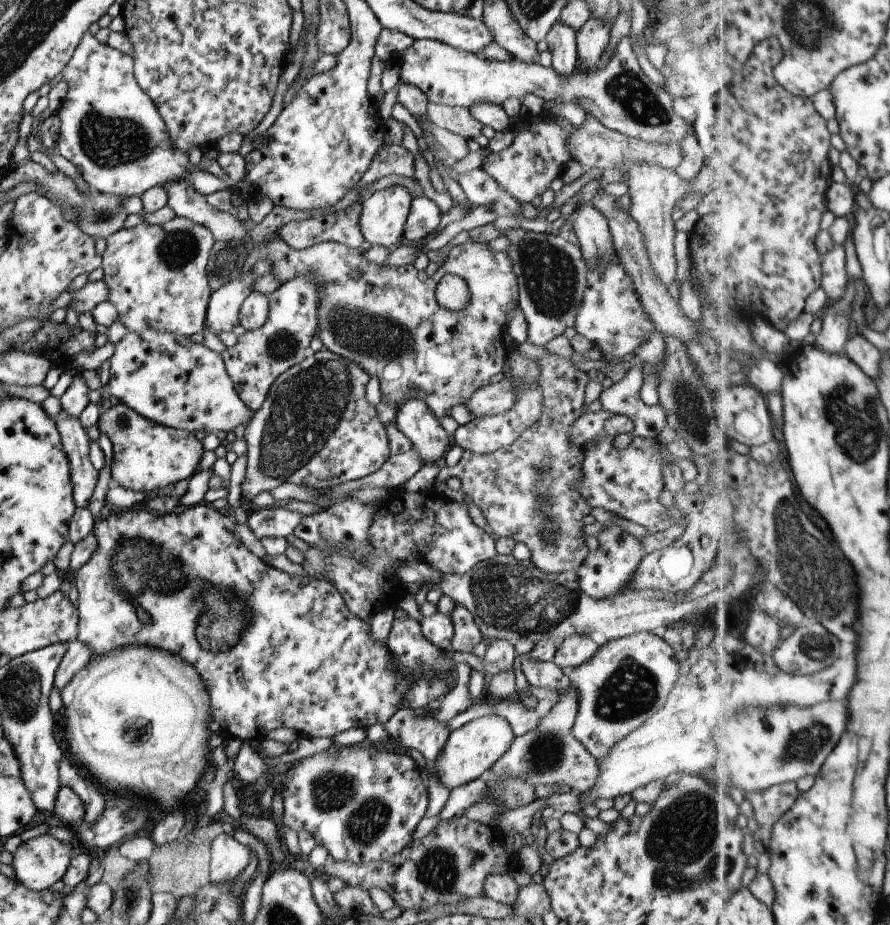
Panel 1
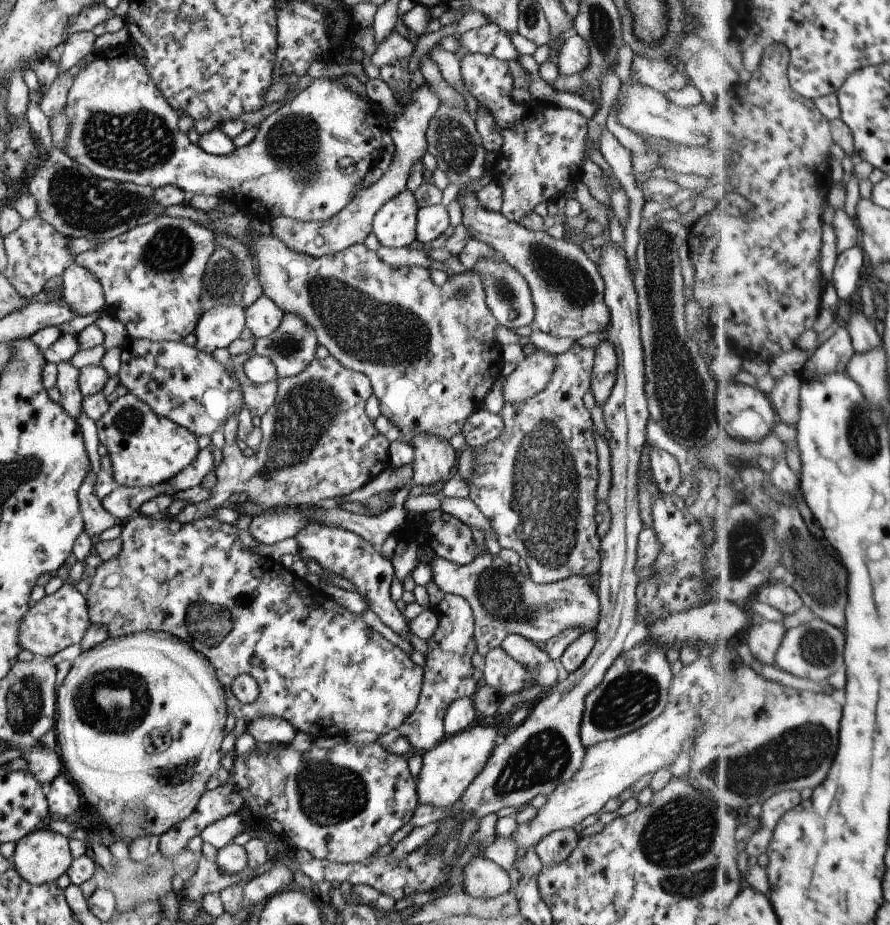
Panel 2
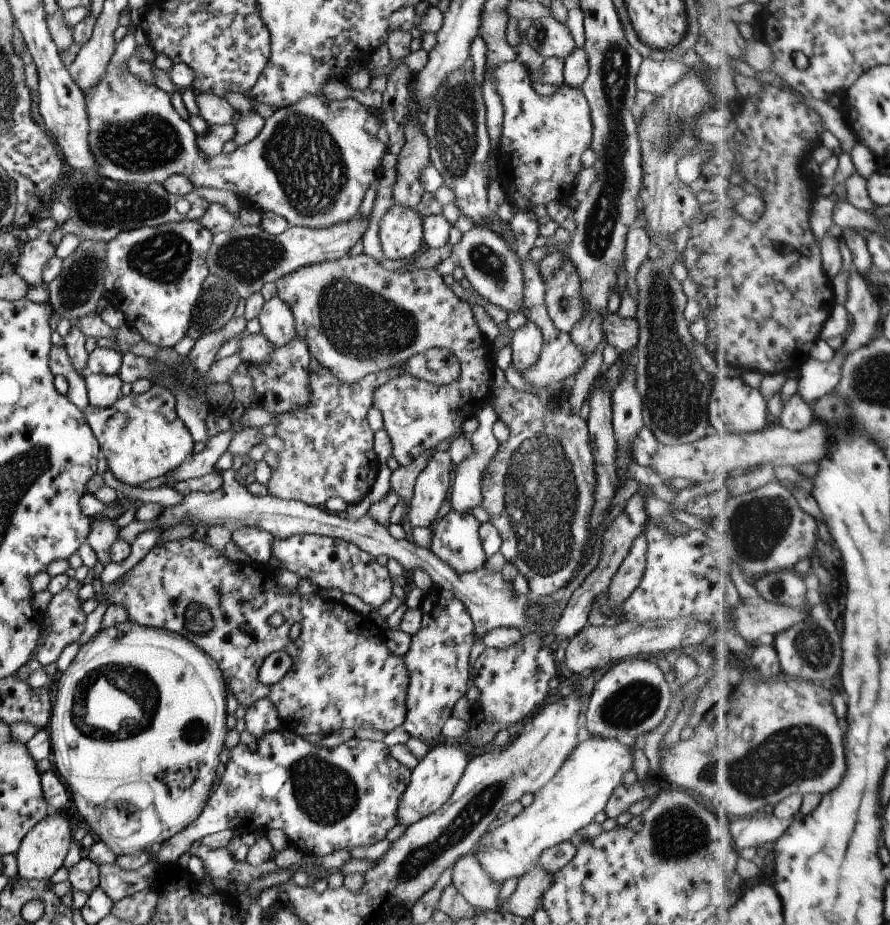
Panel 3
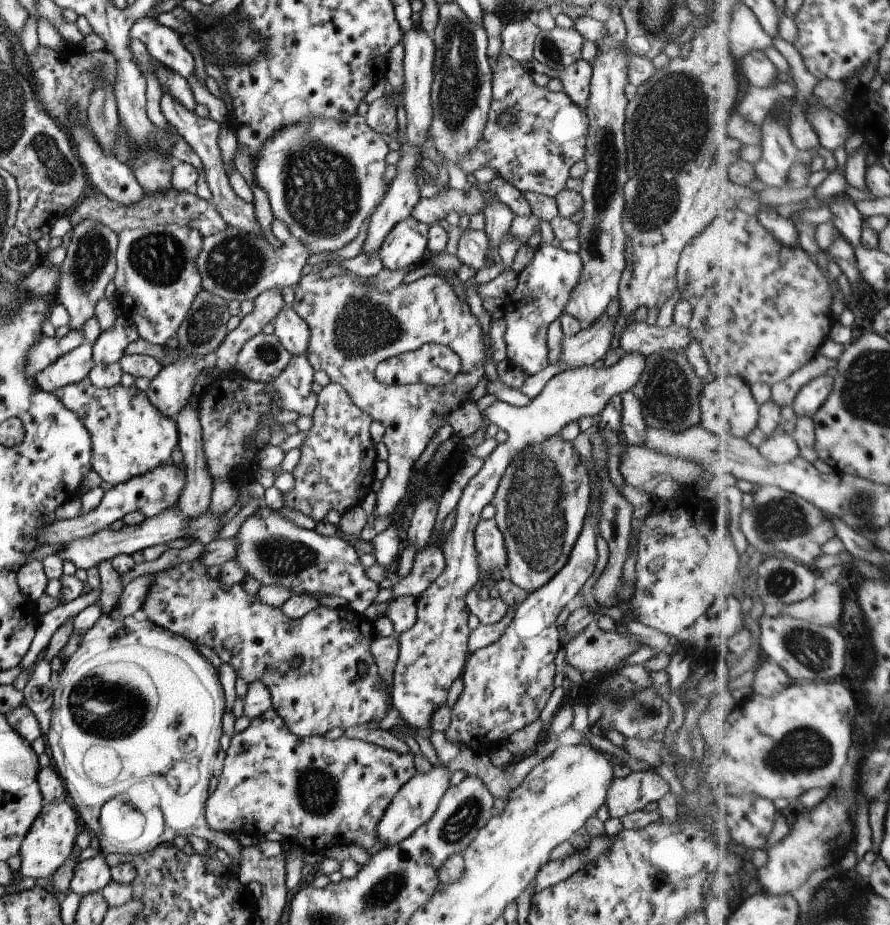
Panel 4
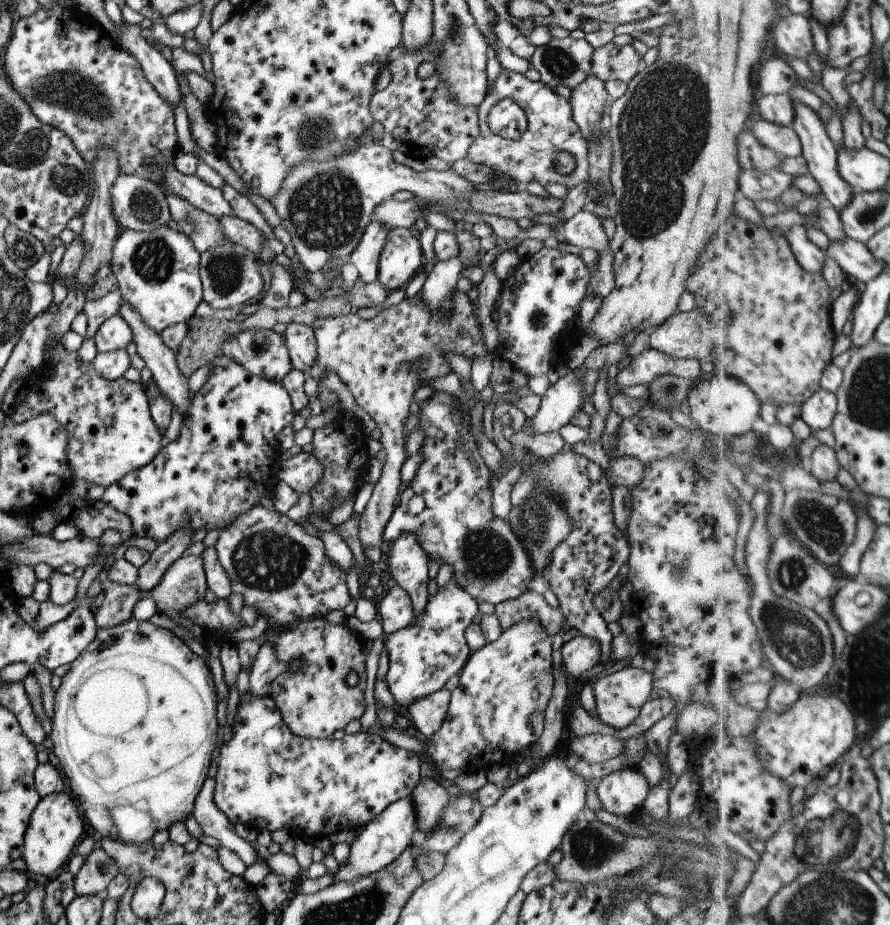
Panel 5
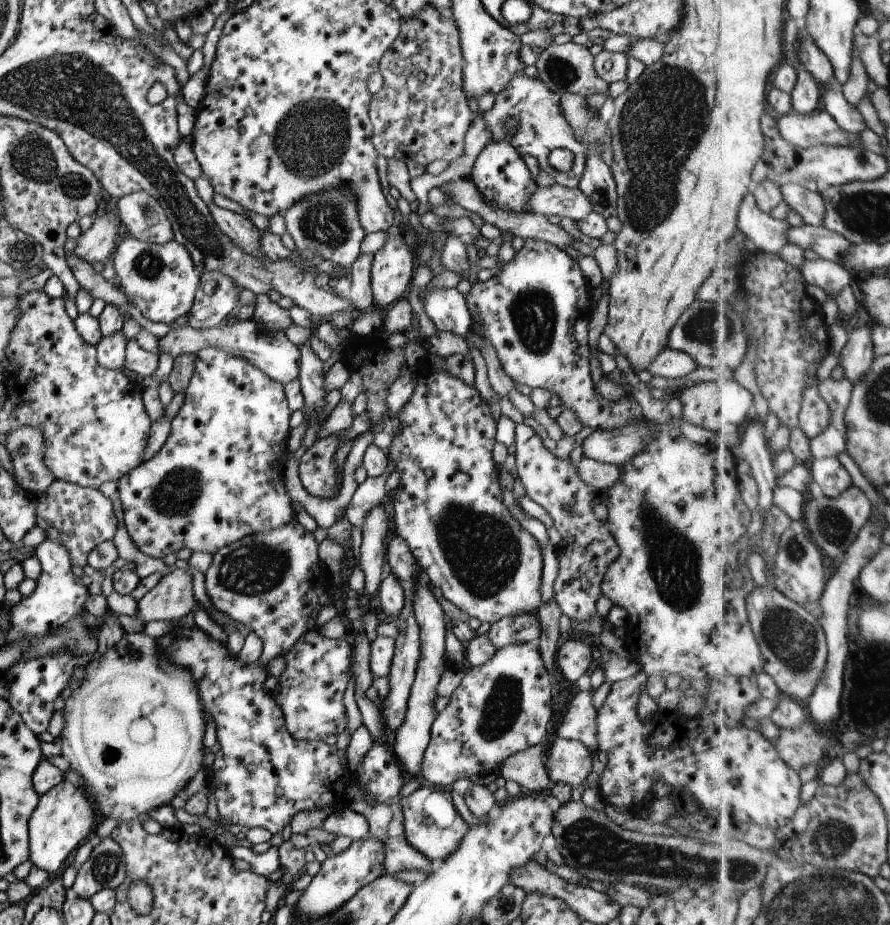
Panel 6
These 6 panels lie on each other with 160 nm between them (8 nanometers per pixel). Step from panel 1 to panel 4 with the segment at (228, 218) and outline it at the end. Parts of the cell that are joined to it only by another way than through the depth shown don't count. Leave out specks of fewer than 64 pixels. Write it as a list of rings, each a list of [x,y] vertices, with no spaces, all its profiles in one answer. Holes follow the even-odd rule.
[[[309,272],[291,286],[293,289],[293,302],[290,308],[305,322],[309,330],[309,344],[305,350],[305,357],[312,371],[323,371],[329,377],[330,383],[336,383],[347,392],[347,396],[359,410],[367,414],[373,421],[383,425],[384,433],[381,442],[387,449],[387,476],[381,481],[381,488],[375,493],[375,510],[370,519],[392,517],[397,502],[404,501],[407,492],[407,483],[416,461],[424,451],[427,443],[435,432],[446,424],[447,415],[459,408],[469,399],[471,390],[477,382],[484,377],[483,360],[485,346],[483,346],[483,332],[476,318],[471,315],[468,304],[457,298],[453,288],[437,275],[423,276],[411,283],[402,283],[389,292],[374,290],[373,284],[366,282],[353,272],[341,272],[335,276],[322,279],[319,272]],[[436,343],[447,346],[459,356],[461,368],[451,384],[443,386],[447,392],[454,396],[442,396],[437,388],[429,387],[423,383],[405,384],[396,386],[383,386],[373,378],[373,370],[379,362],[398,356],[399,354],[415,351],[423,344]]]

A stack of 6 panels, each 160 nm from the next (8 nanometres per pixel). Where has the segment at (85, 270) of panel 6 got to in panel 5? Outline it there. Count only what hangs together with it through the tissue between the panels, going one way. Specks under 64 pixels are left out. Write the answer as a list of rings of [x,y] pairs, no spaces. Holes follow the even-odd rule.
[[[122,301],[119,304],[119,310],[117,312],[127,322],[129,330],[133,332],[133,343],[136,347],[136,354],[141,358],[144,366],[150,371],[152,382],[161,394],[173,404],[179,414],[185,414],[185,410],[191,404],[193,392],[189,392],[188,377],[183,376],[179,372],[173,352],[163,344],[160,334],[155,334],[151,328],[145,328],[145,324],[141,324],[141,318],[133,312],[133,308],[129,308],[127,302]]]

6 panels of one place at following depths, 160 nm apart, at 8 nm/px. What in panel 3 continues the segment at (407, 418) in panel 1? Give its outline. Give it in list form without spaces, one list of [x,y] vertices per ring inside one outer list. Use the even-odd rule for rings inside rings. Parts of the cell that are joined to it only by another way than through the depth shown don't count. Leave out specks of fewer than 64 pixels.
[[[433,450],[425,468],[415,478],[411,501],[405,518],[411,528],[429,527],[437,516],[455,466],[447,451]]]

